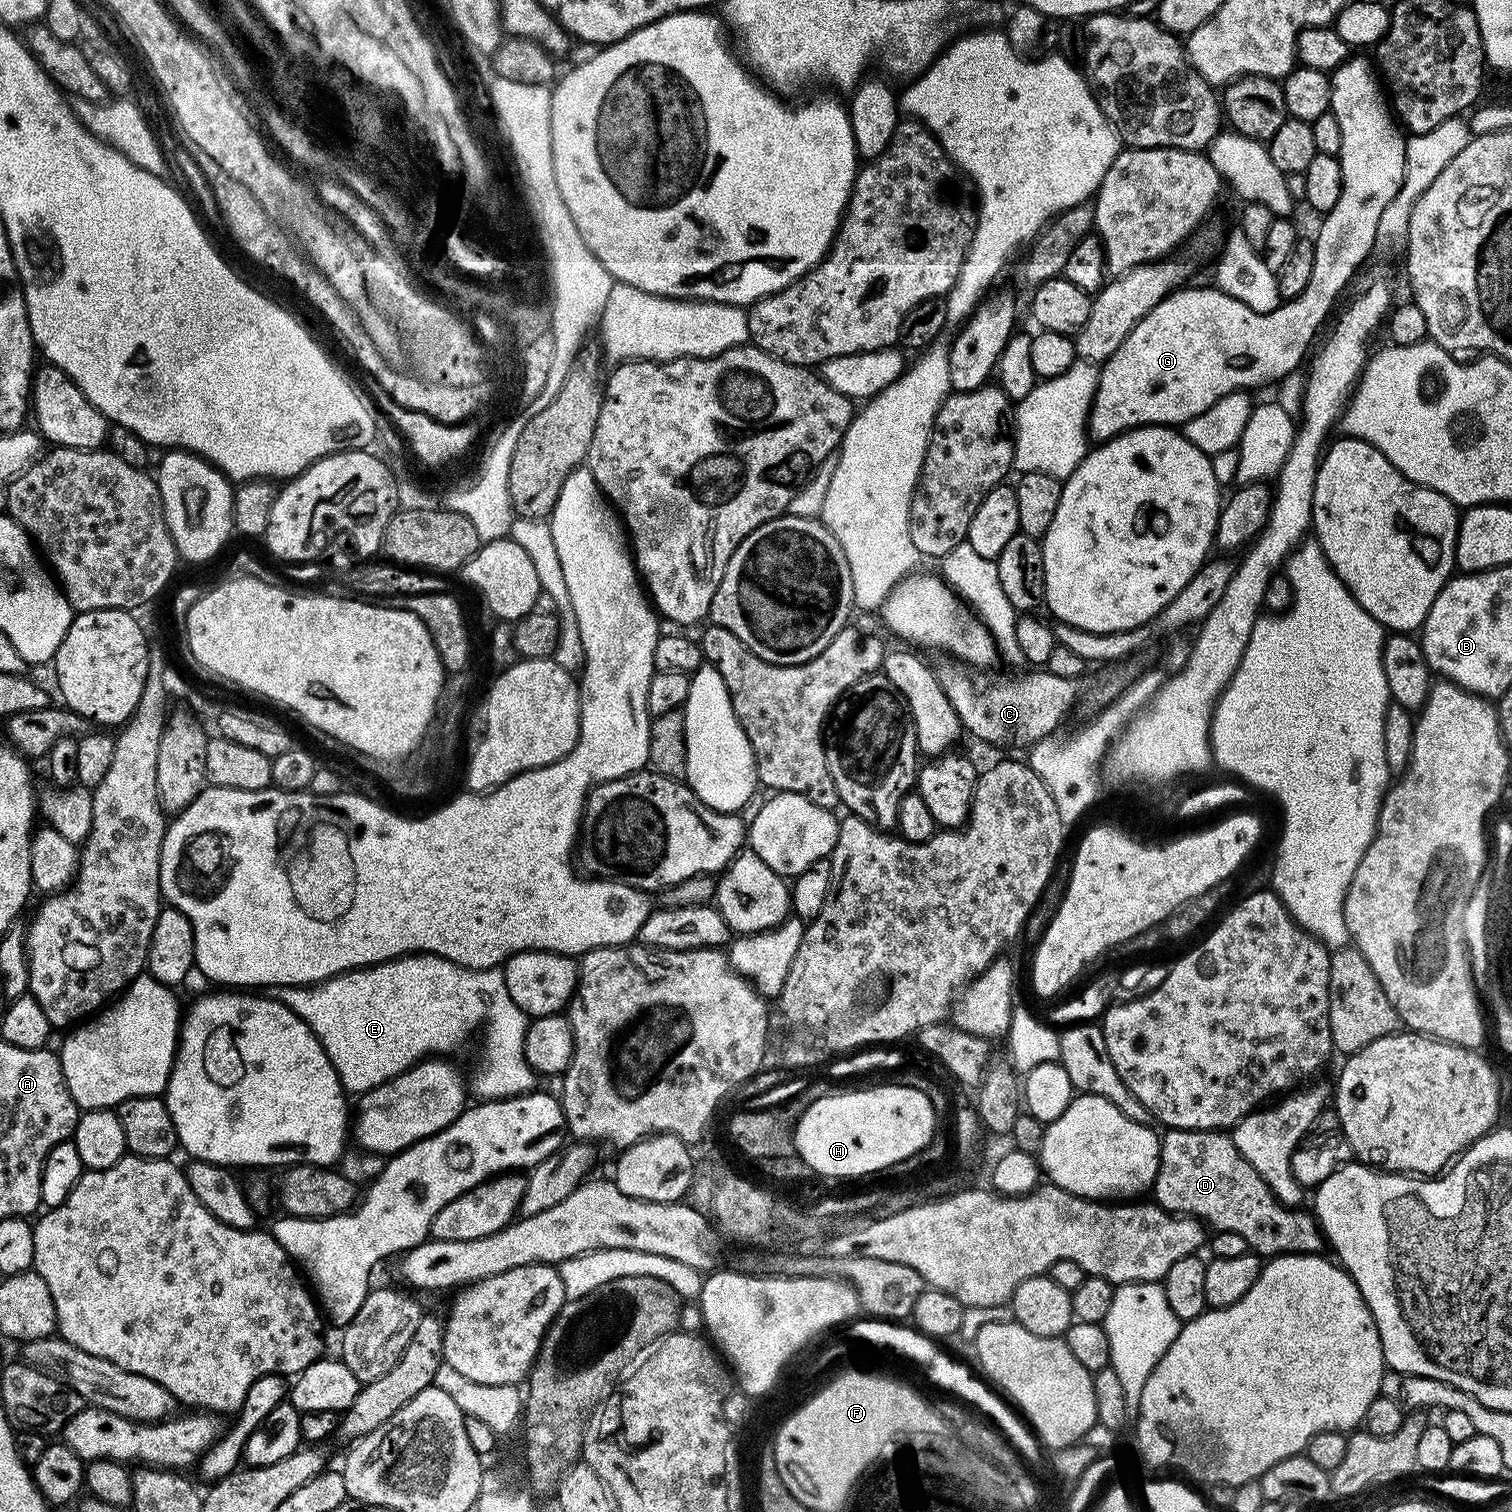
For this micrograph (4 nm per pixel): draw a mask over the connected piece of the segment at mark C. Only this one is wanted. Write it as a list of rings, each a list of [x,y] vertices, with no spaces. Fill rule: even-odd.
[[[944,658],[940,665],[935,665],[934,671],[938,678],[938,686],[942,694],[954,706],[954,710],[960,719],[961,729],[988,744],[997,744],[1000,748],[1018,747],[1027,749],[1037,740],[1051,737],[1056,732],[1055,728],[1068,716],[1068,711],[1075,706],[1076,700],[1081,699],[1082,684],[1074,678],[1058,678],[1058,674],[1047,670],[1028,670],[1025,676],[1012,676],[1009,680],[983,680],[983,675],[973,674],[963,663],[952,658]]]

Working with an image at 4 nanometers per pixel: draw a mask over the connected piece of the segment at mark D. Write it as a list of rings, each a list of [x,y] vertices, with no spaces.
[[[1167,1129],[1160,1136],[1158,1174],[1150,1192],[1167,1212],[1193,1217],[1217,1232],[1234,1230],[1261,1258],[1315,1256],[1326,1248],[1315,1215],[1303,1212],[1303,1207],[1283,1204],[1224,1130]]]

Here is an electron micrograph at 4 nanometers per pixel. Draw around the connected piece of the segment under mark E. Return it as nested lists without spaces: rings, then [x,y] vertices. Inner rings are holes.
[[[409,954],[400,956],[397,960],[387,960],[381,964],[374,964],[371,968],[353,968],[350,972],[341,972],[339,976],[331,976],[328,980],[322,980],[318,984],[307,986],[280,986],[275,989],[275,999],[285,1004],[290,1011],[298,1014],[306,1026],[318,1038],[318,1042],[326,1050],[334,1070],[338,1074],[340,1084],[344,1087],[345,1093],[363,1094],[371,1092],[374,1086],[382,1086],[394,1077],[399,1076],[407,1070],[419,1064],[425,1058],[435,1057],[437,1054],[452,1054],[459,1046],[460,1040],[464,1040],[476,1027],[481,1024],[484,1027],[484,1053],[480,1056],[480,1065],[476,1068],[476,1073],[472,1076],[472,1092],[481,1101],[485,1100],[508,1100],[511,1096],[525,1096],[527,1092],[533,1091],[537,1087],[538,1073],[526,1062],[524,1057],[524,1038],[528,1029],[530,1018],[510,998],[510,990],[506,990],[506,978],[499,967],[495,968],[463,968],[454,962],[450,962],[445,956],[433,956],[431,954]]]

